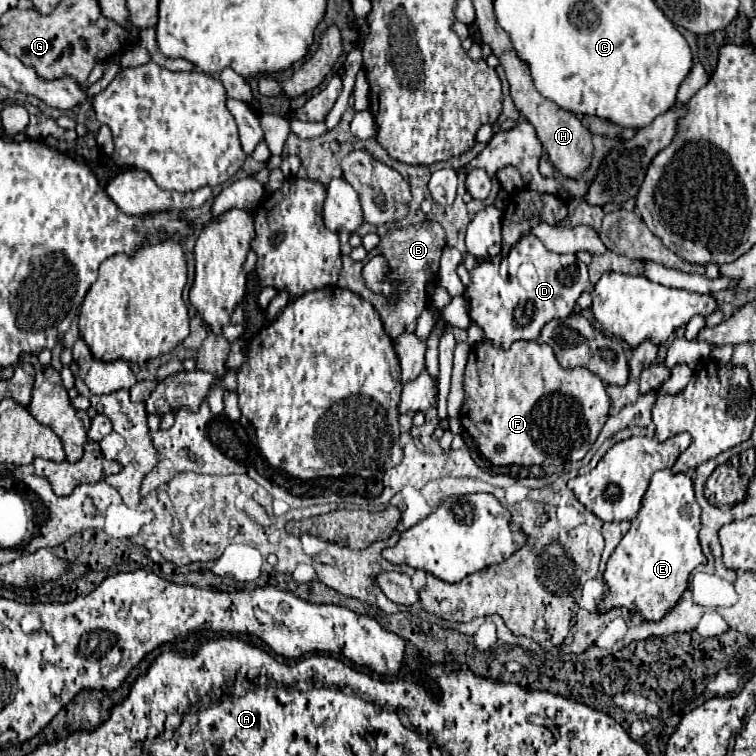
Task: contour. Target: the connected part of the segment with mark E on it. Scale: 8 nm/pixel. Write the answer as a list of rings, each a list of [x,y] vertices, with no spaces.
[[[670,469],[656,471],[652,475],[648,491],[642,497],[638,517],[632,521],[630,531],[622,537],[618,549],[610,555],[606,563],[604,581],[608,583],[608,595],[602,599],[598,609],[606,613],[614,607],[624,607],[630,613],[638,613],[644,621],[660,621],[686,591],[688,575],[692,573],[692,569],[700,563],[706,563],[706,557],[698,543],[698,531],[700,531],[700,505],[696,503],[690,477],[686,477],[684,473],[672,473]]]

